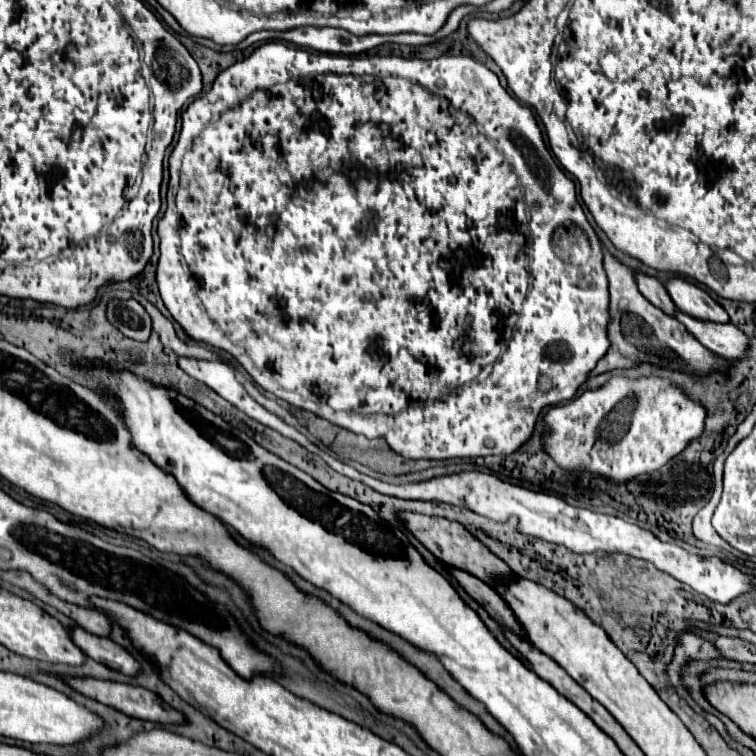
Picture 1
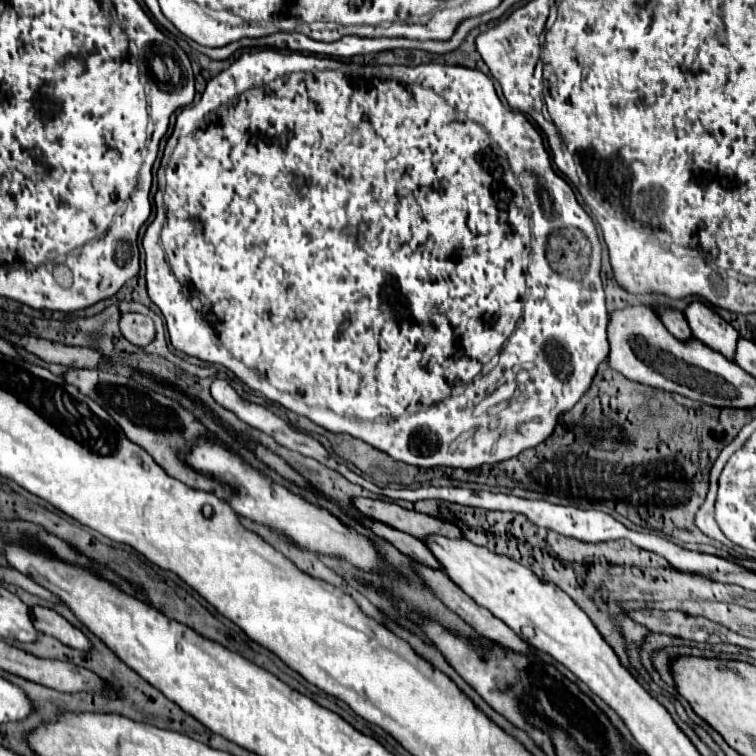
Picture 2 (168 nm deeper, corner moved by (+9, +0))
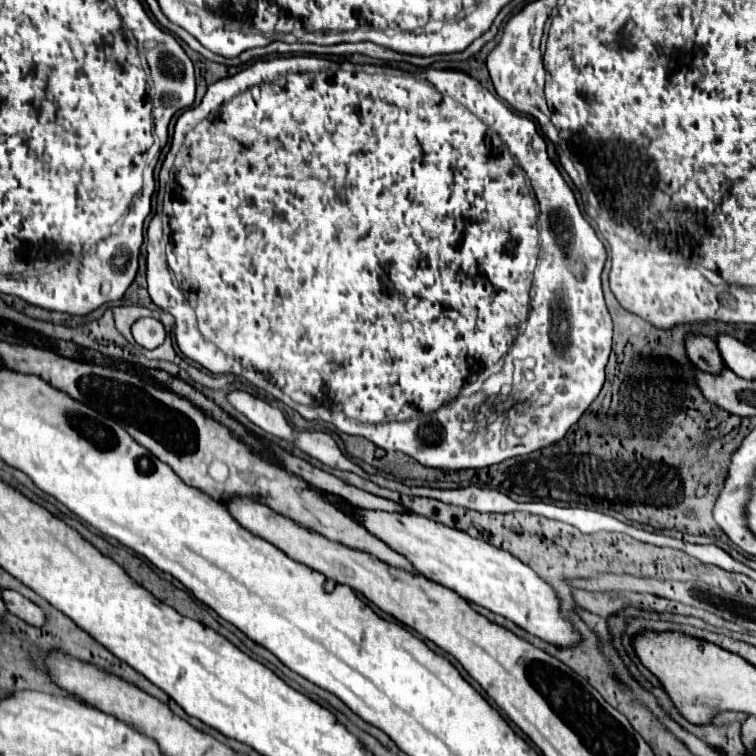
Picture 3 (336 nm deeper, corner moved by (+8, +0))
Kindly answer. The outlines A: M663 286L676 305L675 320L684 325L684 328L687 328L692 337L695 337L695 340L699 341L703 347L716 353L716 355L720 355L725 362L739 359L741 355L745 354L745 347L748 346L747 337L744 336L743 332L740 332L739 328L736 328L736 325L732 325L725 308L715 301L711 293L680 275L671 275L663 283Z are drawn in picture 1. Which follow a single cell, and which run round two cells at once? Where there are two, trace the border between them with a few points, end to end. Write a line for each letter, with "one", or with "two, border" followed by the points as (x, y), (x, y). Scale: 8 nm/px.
A: two, border (676, 308), (678, 307), (684, 312), (704, 320), (729, 322)

